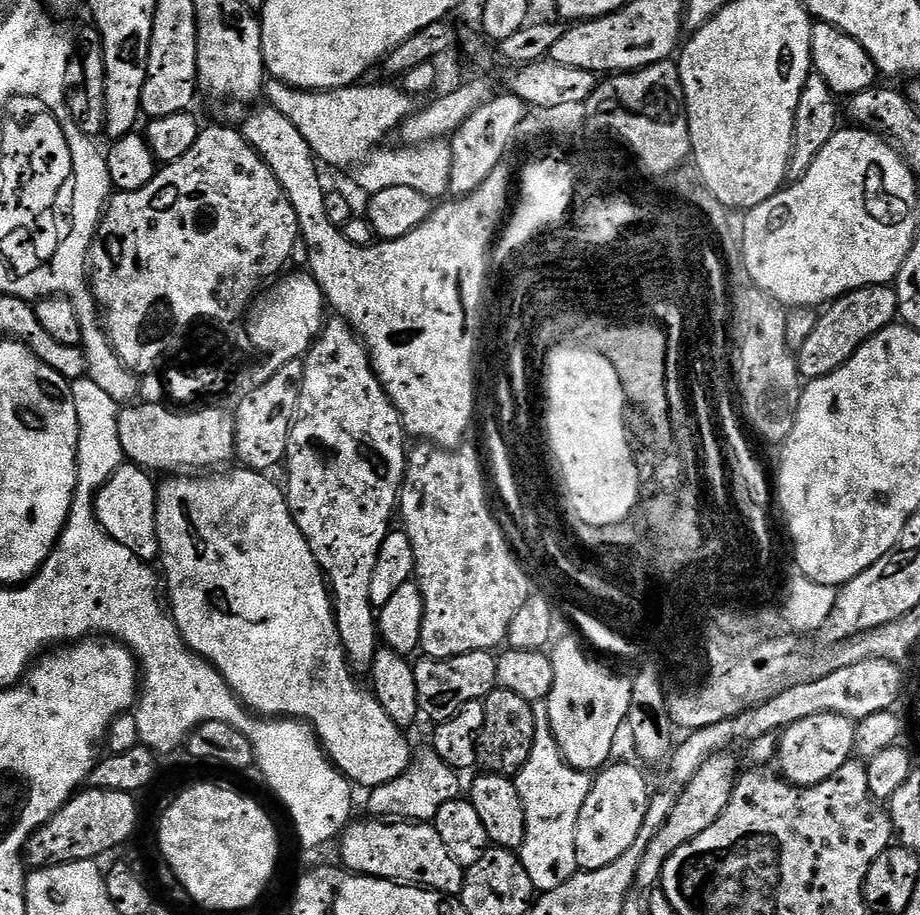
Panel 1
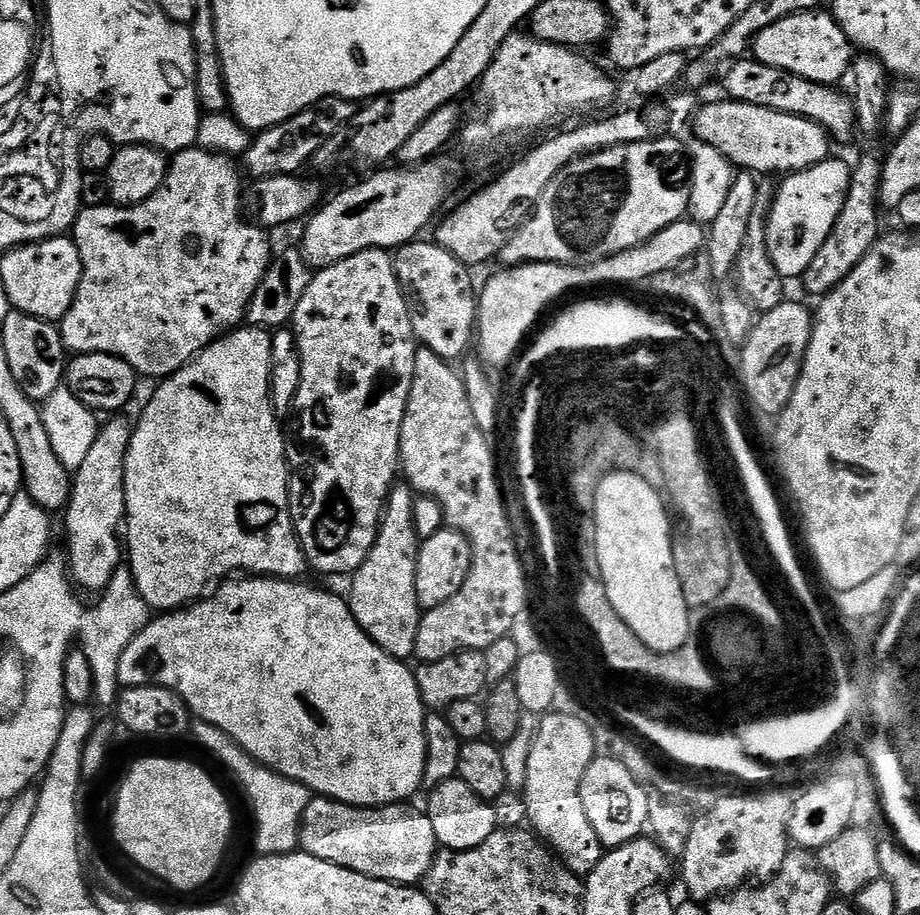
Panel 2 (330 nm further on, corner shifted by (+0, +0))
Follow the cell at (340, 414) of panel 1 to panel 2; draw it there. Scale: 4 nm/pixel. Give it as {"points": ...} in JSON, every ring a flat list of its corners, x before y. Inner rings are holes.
{"points":[[371,248,370,250,362,250,358,254,354,254,350,258,346,258,342,262,338,262,329,268,321,268,315,273,310,282,310,286,306,286,306,294,302,294,302,302,298,302,298,310,294,310,294,318,292,319,291,329,296,334,296,345,300,351,302,358,302,382,298,386,298,394,294,405,294,415,291,417,292,432,290,428,290,439,287,441,288,449,288,466,290,472,290,491,288,494,288,504,292,507,292,524,296,528,296,537,300,540,300,545,304,547,304,557,307,558,309,565,313,569,317,568,320,572,325,572,328,576,344,576,355,574,362,566,362,562,366,562,366,558,370,554,370,550,376,541,376,535,380,533,380,518,384,515,384,510,388,502,388,494,392,491,398,480,398,469,400,468,400,431,402,430,402,422,406,414,406,406,408,405,408,395,410,394,410,386,414,378,414,362,418,351,418,341,414,330,412,329,412,319,408,313,408,303,404,297,404,291,400,289,400,280,396,277,396,266,394,256,391,251,382,248]]}

